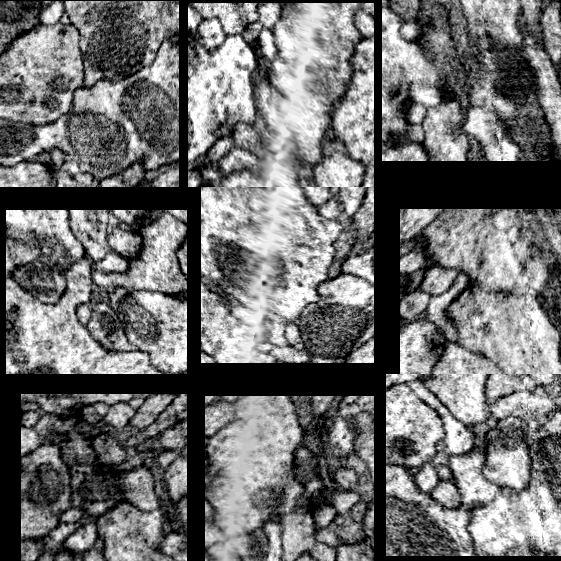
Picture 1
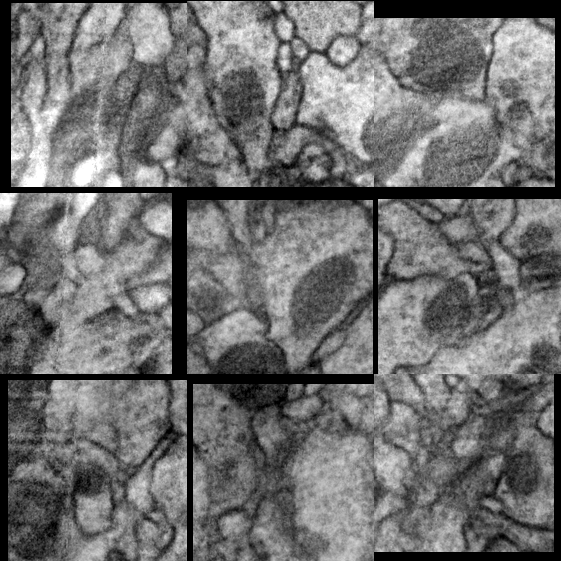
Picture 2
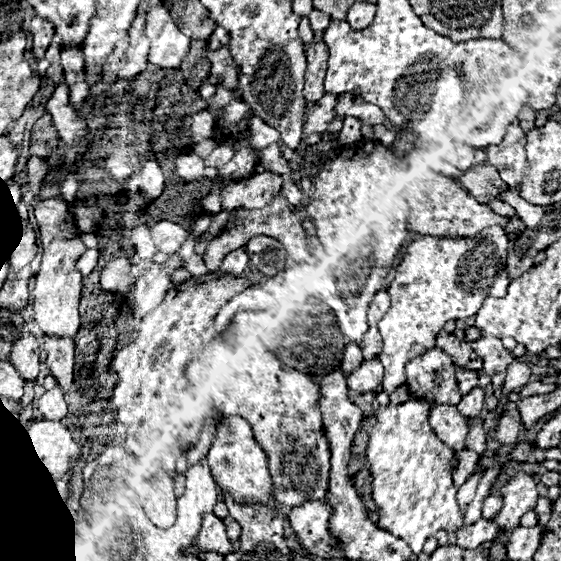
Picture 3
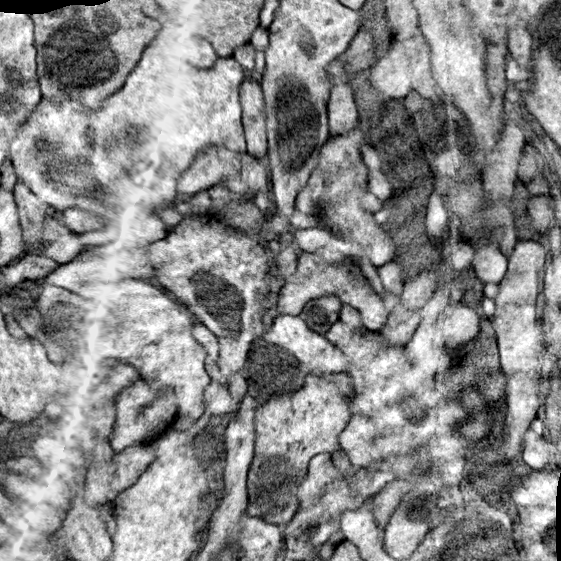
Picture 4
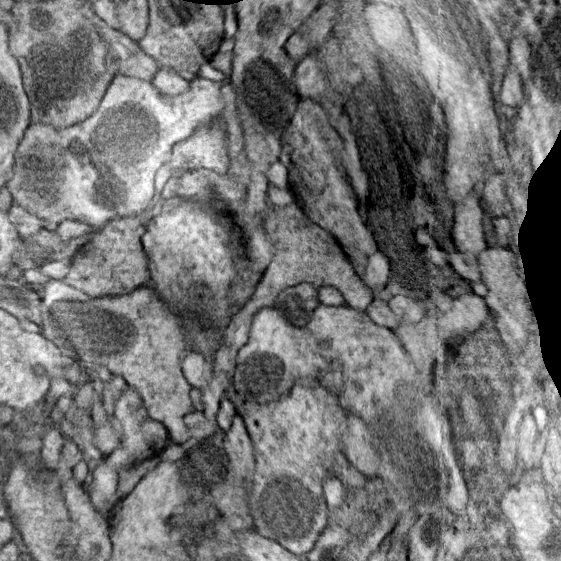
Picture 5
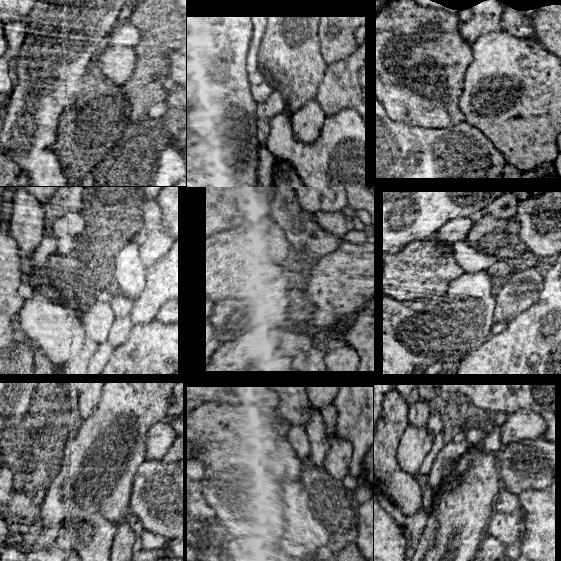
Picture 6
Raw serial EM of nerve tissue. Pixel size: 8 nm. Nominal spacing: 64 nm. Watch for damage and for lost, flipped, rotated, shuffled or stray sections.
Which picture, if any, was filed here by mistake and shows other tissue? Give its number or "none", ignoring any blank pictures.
none

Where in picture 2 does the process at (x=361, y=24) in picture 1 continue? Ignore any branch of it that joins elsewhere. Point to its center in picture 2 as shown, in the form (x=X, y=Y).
(x=193, y=58)

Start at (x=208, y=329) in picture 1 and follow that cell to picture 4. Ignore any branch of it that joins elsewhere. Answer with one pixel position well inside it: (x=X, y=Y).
(x=126, y=319)

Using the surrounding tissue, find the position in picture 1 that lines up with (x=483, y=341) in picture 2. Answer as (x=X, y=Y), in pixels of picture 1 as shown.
(x=105, y=356)

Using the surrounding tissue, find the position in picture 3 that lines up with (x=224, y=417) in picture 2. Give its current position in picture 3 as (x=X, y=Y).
(x=278, y=389)

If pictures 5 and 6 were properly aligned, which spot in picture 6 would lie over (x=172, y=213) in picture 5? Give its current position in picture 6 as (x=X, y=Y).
(x=358, y=245)

